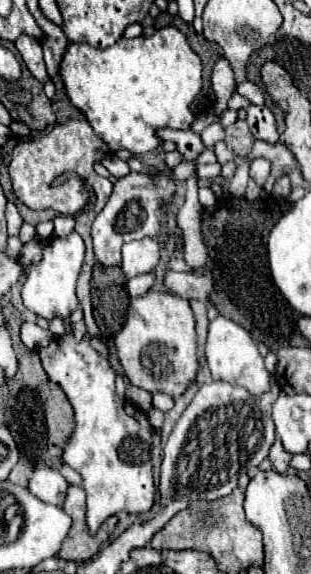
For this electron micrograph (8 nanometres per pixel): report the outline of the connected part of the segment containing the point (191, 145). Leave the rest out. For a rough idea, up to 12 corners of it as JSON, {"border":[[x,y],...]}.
{"border":[[165,129],[161,139],[175,141],[185,161],[205,151],[201,137],[187,131]]}

